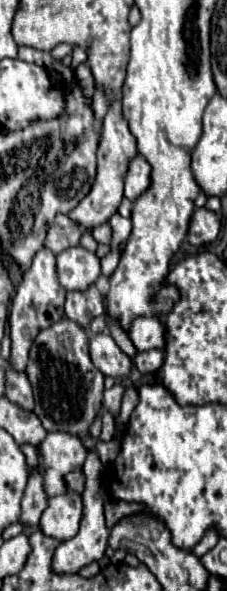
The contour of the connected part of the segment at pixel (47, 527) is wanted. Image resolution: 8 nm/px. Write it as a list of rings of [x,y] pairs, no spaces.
[[[68,490],[66,494],[52,496],[48,500],[48,508],[44,510],[40,520],[40,528],[46,536],[64,542],[66,538],[74,538],[74,534],[78,534],[80,522],[82,522],[82,496]]]

